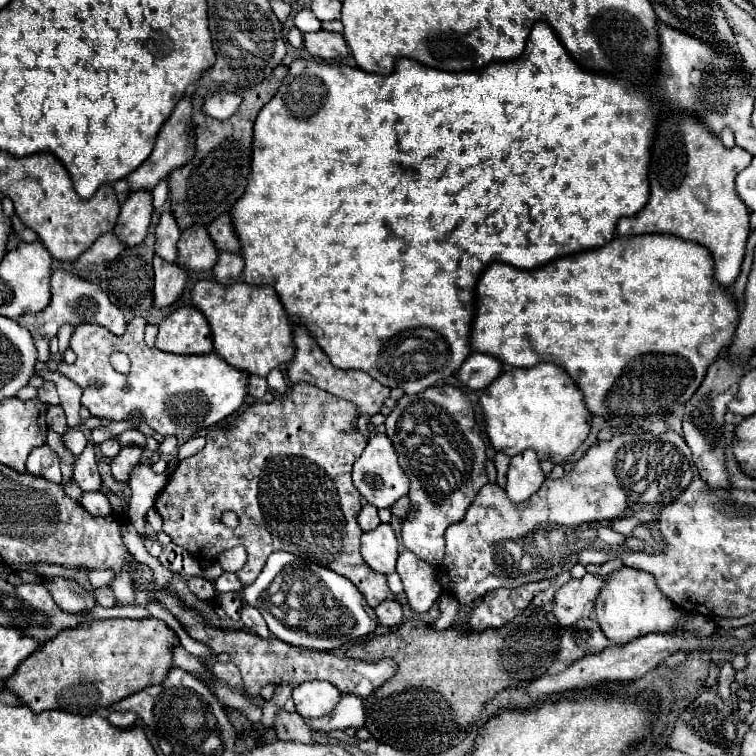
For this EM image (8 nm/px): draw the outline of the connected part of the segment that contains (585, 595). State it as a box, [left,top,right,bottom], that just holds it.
[555,573,605,625]

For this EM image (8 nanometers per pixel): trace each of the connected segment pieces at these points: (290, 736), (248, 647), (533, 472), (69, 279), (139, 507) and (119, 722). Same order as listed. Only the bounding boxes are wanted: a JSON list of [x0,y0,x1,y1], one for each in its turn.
[[275,711,315,745],[155,593,397,699],[505,449,545,503],[17,269,127,361],[129,465,169,533],[107,713,137,727]]

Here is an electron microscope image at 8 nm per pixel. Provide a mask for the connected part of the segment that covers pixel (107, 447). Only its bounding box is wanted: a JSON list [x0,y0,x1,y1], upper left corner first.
[99,439,121,459]

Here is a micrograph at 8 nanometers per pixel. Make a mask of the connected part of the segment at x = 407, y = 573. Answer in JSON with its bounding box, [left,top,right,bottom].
[397,551,441,613]

